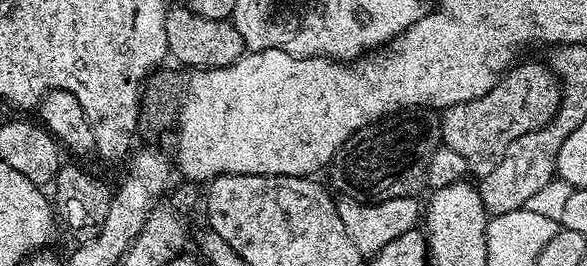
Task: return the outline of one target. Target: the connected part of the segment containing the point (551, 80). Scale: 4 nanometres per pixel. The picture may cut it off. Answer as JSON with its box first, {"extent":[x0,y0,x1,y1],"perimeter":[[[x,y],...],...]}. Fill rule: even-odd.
{"extent":[442,62,561,177],"perimeter":[[[546,62],[522,63],[512,66],[493,85],[493,89],[489,89],[489,93],[448,107],[442,112],[442,146],[453,149],[453,153],[461,153],[472,176],[482,177],[493,173],[513,141],[525,137],[536,127],[544,127],[559,112],[561,83],[555,72]]]}

